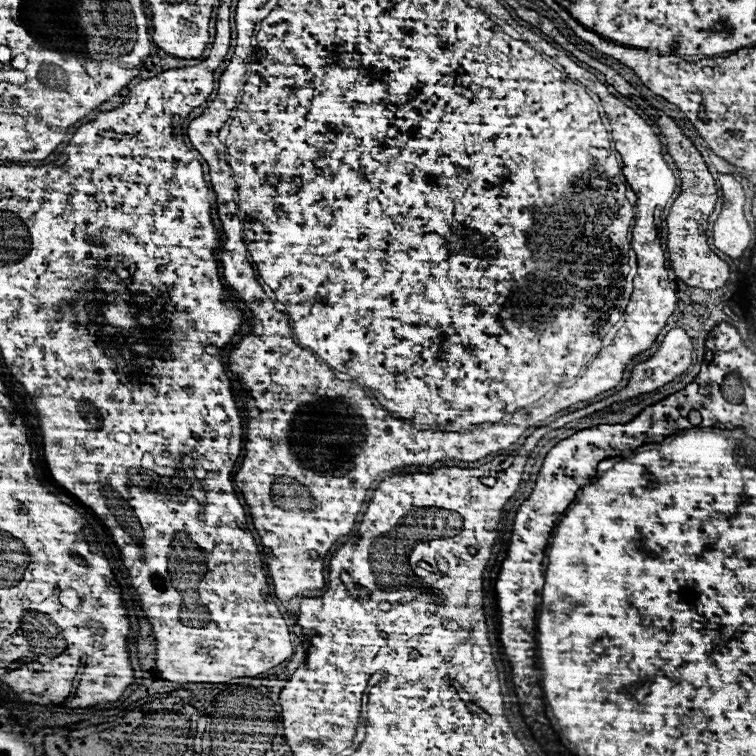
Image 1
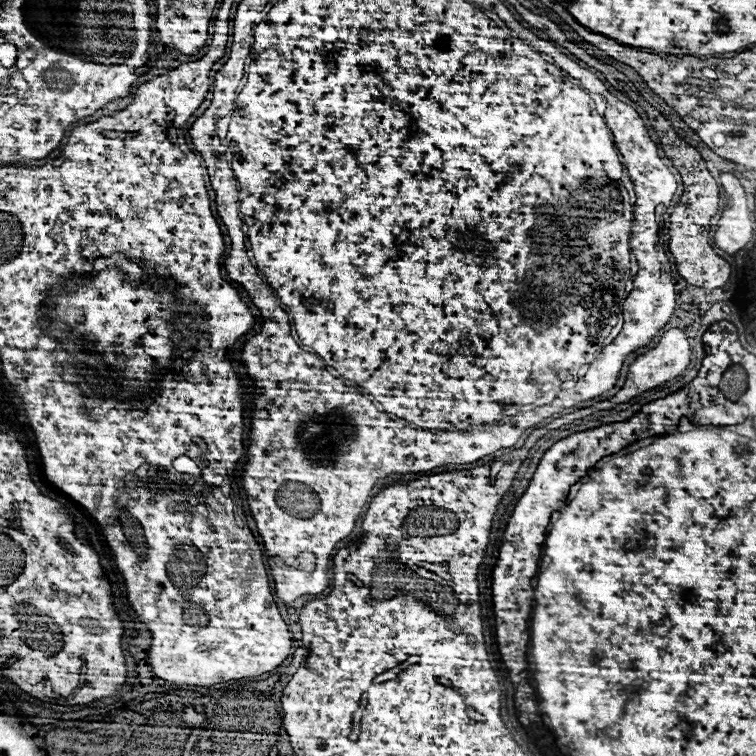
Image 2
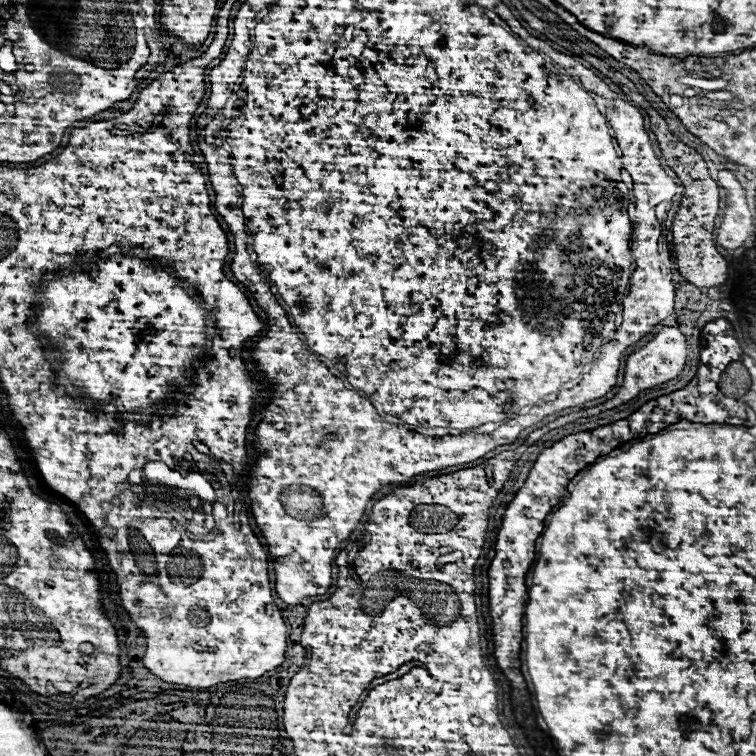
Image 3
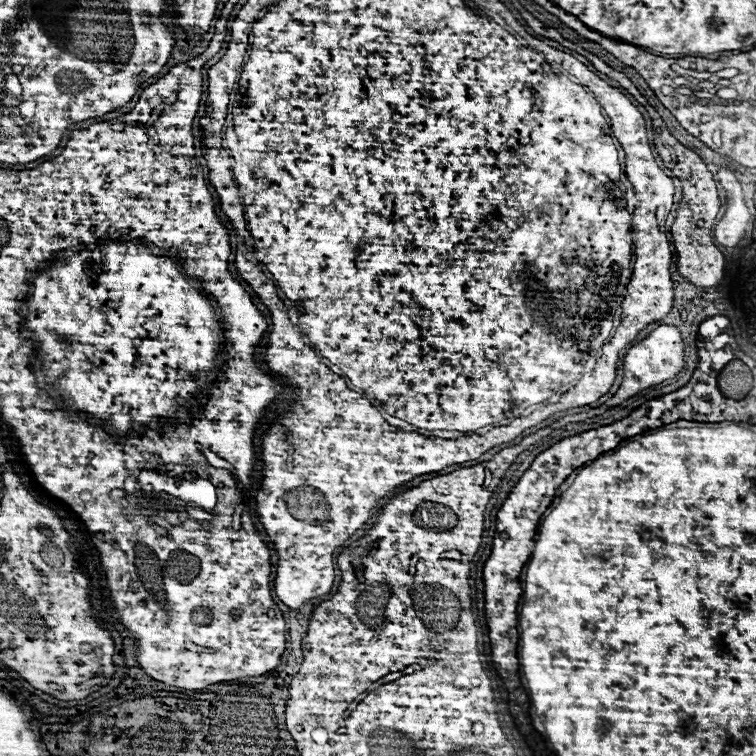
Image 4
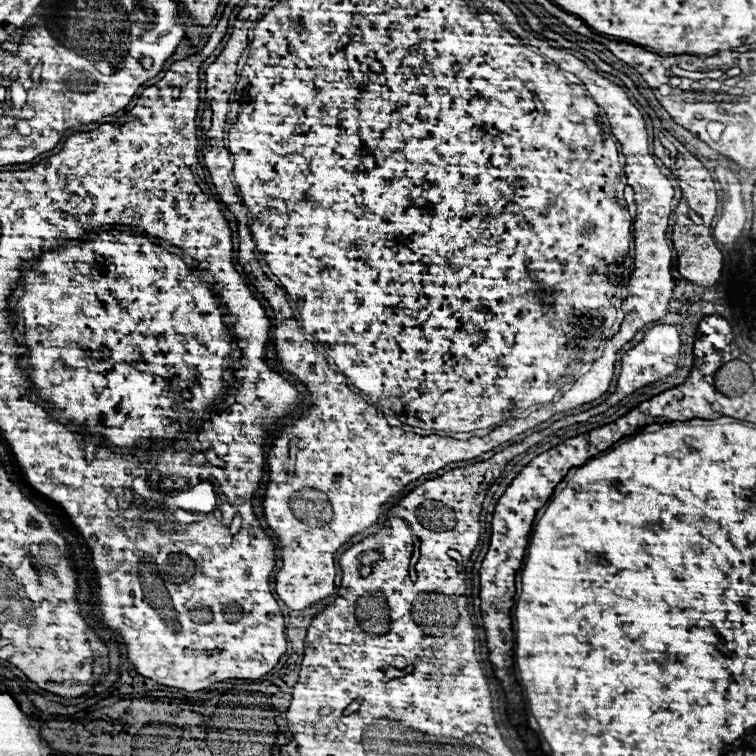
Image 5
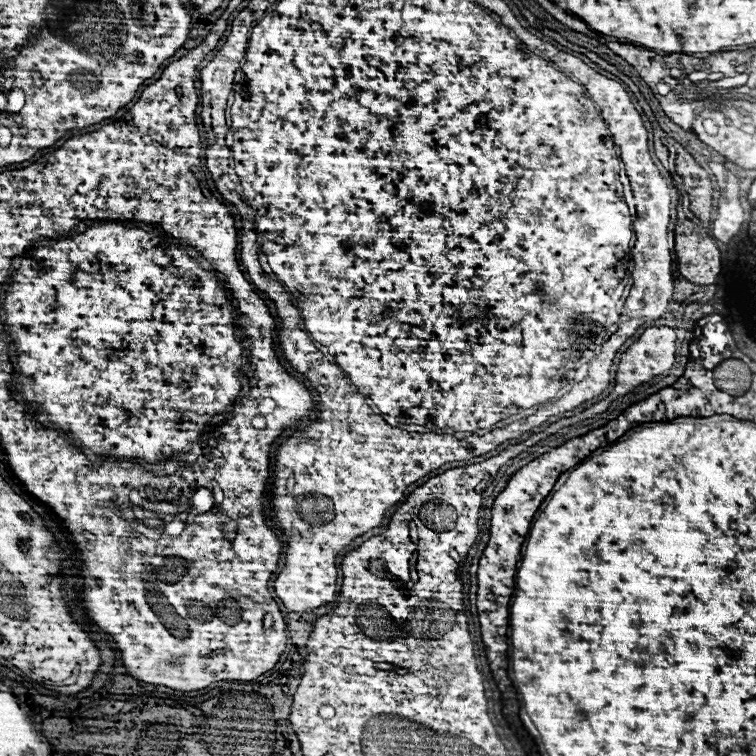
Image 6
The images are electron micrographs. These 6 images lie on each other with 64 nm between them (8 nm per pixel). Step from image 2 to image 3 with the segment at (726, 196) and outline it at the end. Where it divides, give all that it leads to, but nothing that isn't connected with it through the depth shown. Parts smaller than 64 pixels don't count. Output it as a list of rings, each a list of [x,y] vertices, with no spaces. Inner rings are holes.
[[[720,170],[718,174],[719,198],[720,190],[726,192],[726,210],[724,210],[724,218],[722,224],[718,228],[718,244],[726,250],[736,250],[740,248],[746,238],[750,236],[752,230],[752,214],[746,206],[746,198],[744,198],[744,188],[740,186],[740,182],[734,178],[734,174],[730,170]]]

